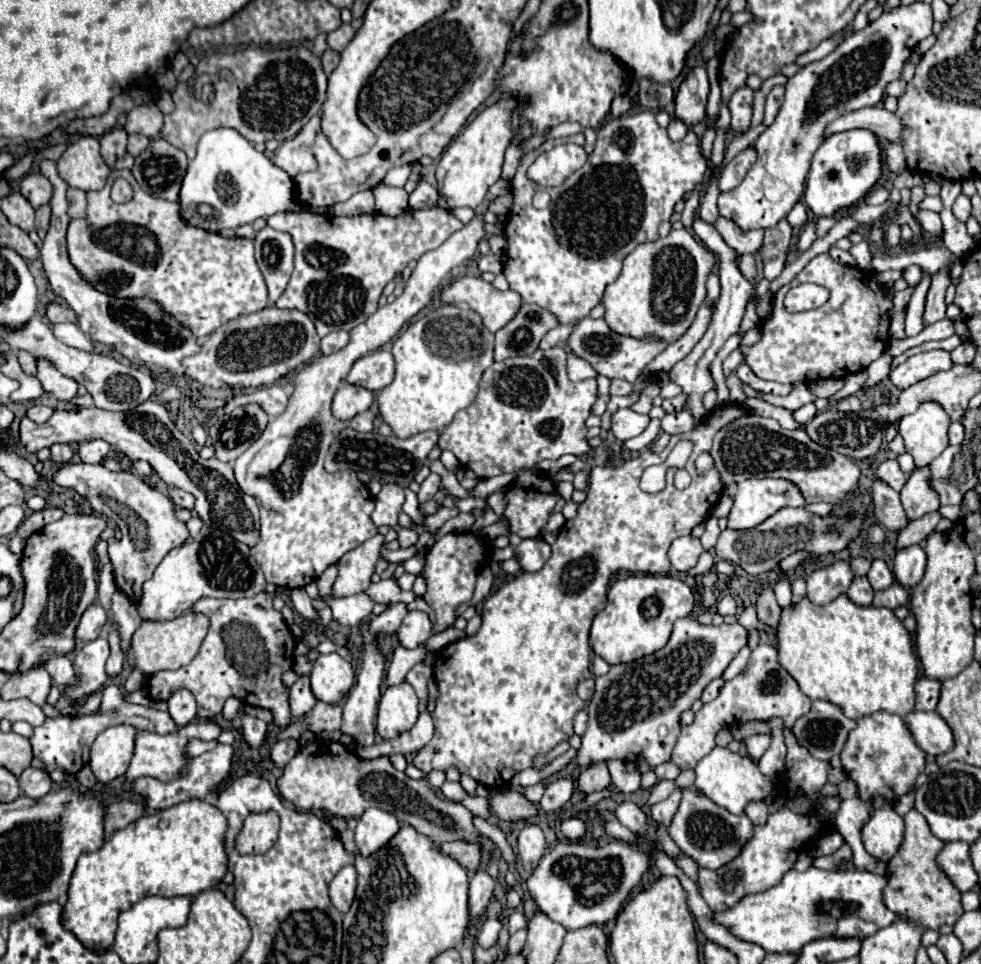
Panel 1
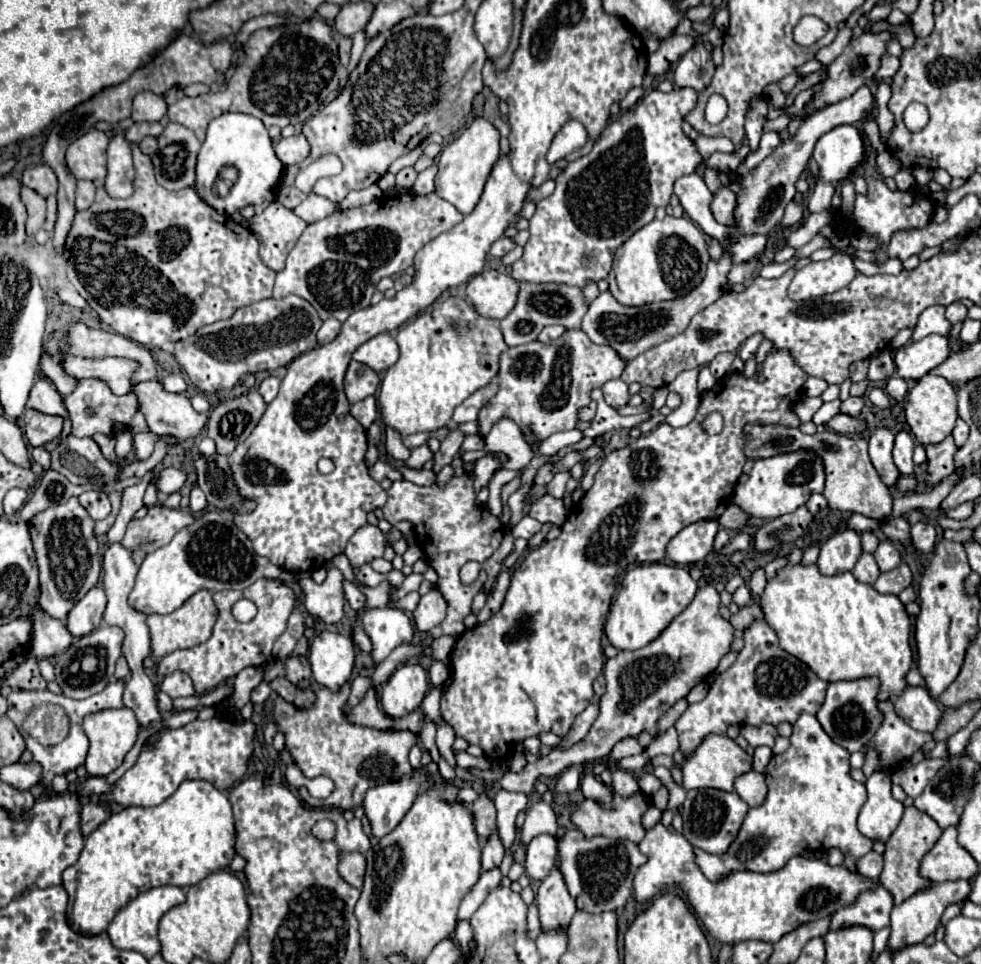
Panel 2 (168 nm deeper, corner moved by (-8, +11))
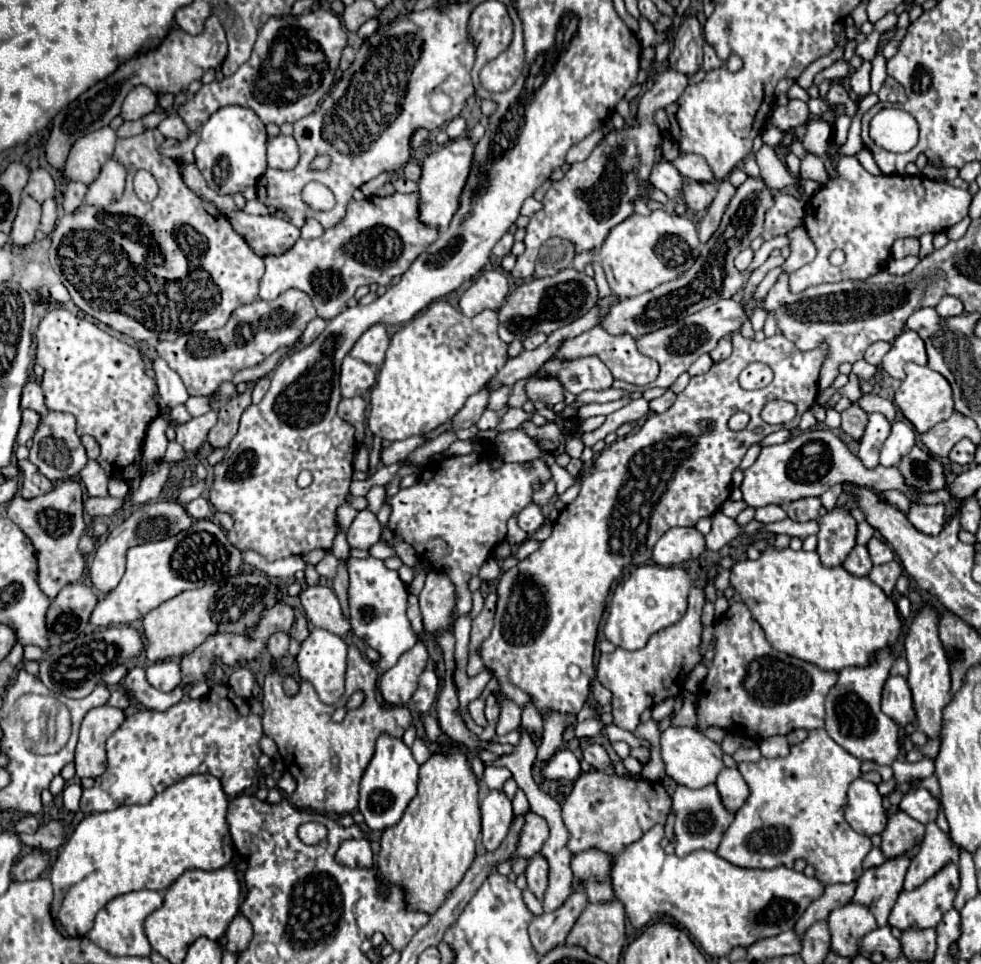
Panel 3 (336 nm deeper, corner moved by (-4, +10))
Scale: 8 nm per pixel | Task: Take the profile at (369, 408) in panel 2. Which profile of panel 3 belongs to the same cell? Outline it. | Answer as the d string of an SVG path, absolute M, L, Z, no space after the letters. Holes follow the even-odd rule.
M352 397L352 399L342 399L338 405L338 415L354 425L356 429L356 439L364 439L364 419L366 419L366 401L362 397Z

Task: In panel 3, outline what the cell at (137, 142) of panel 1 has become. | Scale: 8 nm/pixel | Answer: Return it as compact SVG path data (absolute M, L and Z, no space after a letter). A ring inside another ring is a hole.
M124 121L124 125L116 131L116 135L118 135L118 137L134 137L134 135L144 133L144 131L146 131L146 129L144 129L142 121Z

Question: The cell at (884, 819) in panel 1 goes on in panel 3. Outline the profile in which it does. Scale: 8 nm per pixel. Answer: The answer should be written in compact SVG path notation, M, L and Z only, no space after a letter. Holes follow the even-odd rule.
M856 779L848 789L848 805L846 805L846 821L856 833L862 835L878 835L886 829L888 815L882 805L882 795L878 787L870 781Z

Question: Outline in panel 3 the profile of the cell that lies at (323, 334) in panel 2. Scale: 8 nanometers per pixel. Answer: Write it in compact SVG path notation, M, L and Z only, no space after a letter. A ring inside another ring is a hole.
M316 317L314 321L310 321L308 323L308 327L306 327L306 331L304 331L304 337L302 337L302 345L310 345L310 343L314 343L314 339L326 329L326 321L324 319L320 319L320 317Z

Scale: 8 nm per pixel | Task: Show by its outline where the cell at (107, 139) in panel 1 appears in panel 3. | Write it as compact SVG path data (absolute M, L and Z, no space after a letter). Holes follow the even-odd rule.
M110 157L102 165L98 179L88 185L86 203L96 205L96 207L104 207L108 203L114 203L122 197L124 185L126 185L126 167Z

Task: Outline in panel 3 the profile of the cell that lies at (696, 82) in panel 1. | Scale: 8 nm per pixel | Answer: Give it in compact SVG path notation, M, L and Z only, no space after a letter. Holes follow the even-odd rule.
M688 15L674 35L674 47L668 57L670 67L688 77L696 75L702 69L702 45L700 23L694 15Z

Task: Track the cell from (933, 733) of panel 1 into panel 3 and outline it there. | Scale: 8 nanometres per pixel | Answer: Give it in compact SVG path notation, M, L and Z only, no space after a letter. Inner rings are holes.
M888 677L882 691L882 711L902 727L916 721L912 691L904 677Z

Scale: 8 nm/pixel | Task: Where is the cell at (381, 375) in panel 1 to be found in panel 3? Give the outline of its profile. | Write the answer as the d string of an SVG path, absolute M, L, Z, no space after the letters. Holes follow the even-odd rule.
M372 325L352 347L350 355L368 363L368 365L382 365L388 349L388 333L384 325Z

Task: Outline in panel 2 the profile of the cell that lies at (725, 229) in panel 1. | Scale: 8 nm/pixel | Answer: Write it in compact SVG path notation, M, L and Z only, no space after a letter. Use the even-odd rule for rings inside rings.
M722 184L716 194L712 196L712 214L716 218L716 222L720 224L728 224L734 220L734 208L736 208L736 194L726 186Z

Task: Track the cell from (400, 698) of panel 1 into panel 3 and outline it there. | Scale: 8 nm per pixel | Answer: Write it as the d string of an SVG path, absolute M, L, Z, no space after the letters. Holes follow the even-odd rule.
M418 641L410 651L406 651L398 663L388 669L380 679L380 693L388 705L406 705L414 691L418 689L418 677L426 669L428 651L422 641Z

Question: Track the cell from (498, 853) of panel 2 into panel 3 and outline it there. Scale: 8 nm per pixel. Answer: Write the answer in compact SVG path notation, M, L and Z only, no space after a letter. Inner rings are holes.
M488 791L482 809L482 847L492 853L508 835L512 823L512 801L502 791Z

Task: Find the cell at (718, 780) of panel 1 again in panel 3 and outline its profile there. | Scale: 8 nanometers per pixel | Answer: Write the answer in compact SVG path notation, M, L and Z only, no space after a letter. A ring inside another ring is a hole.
M668 727L662 733L660 743L662 743L662 759L666 763L666 773L678 785L684 785L688 789L706 787L710 783L716 783L718 773L724 769L724 761L722 761L724 751L720 743L708 739L706 735L702 735L692 727Z

